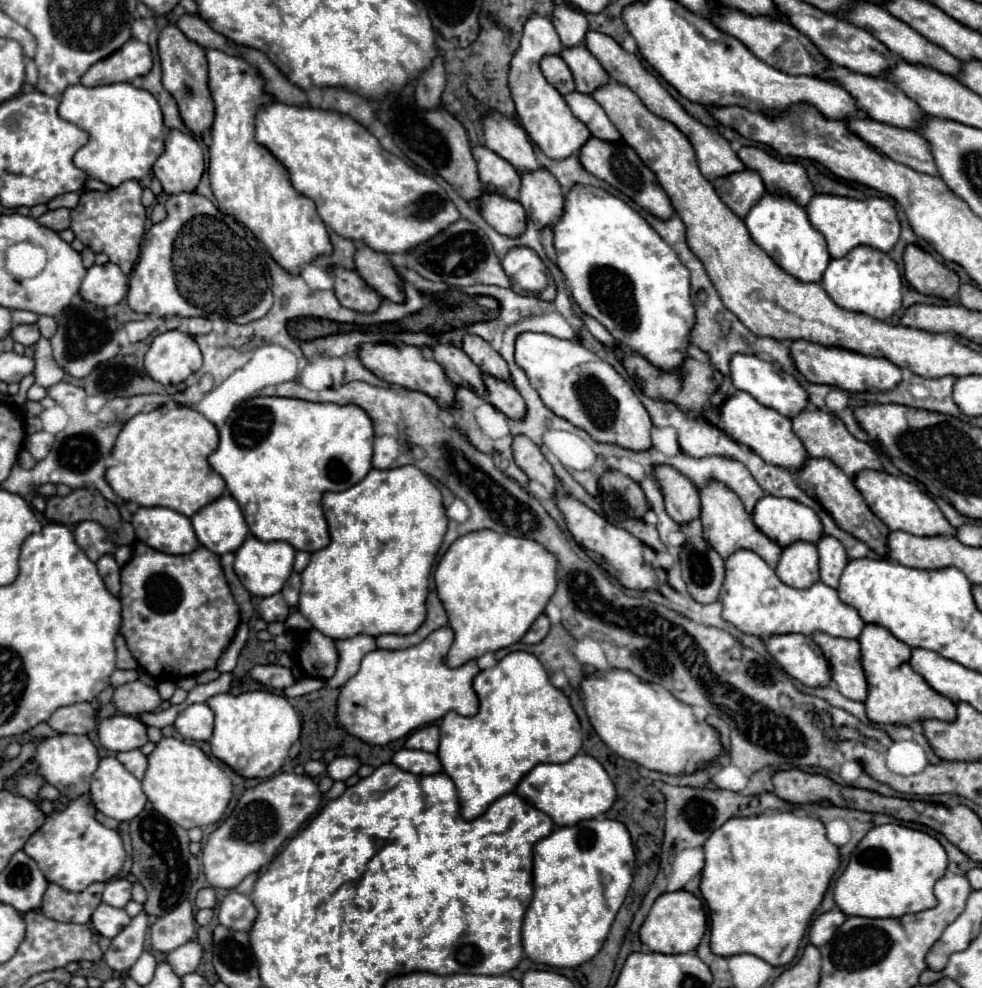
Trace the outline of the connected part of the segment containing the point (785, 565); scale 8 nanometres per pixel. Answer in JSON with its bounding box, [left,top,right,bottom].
[775,542,819,590]

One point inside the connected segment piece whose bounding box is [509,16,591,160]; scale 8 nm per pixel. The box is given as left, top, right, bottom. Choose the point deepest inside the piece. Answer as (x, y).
(545, 116)

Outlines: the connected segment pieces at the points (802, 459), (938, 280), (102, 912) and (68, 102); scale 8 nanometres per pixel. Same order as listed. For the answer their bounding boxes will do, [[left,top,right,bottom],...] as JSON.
[[719,390,809,470],[903,244,959,300],[91,904,131,938],[59,82,167,188]]

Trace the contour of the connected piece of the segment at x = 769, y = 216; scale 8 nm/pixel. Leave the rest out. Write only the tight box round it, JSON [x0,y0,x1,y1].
[745,194,831,282]

